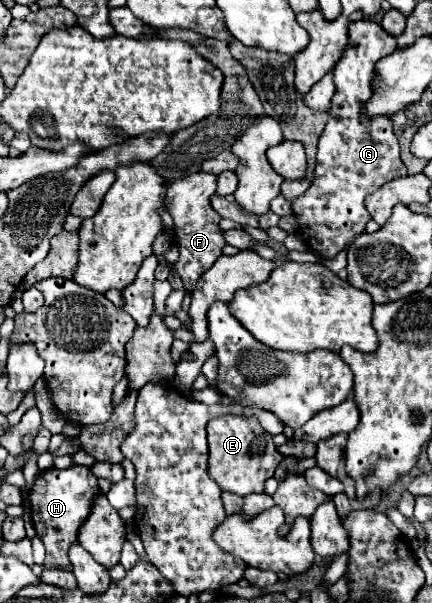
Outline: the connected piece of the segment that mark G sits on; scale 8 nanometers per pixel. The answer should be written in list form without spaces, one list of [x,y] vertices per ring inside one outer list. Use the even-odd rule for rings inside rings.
[[[359,20],[349,26],[349,44],[337,62],[333,76],[337,92],[331,100],[329,122],[319,136],[317,166],[311,188],[293,200],[293,212],[307,248],[321,258],[333,258],[345,250],[351,240],[365,232],[371,220],[365,198],[377,192],[385,182],[407,176],[407,168],[399,156],[399,142],[393,134],[389,116],[367,116],[365,102],[373,96],[375,64],[397,50],[397,40],[373,20]]]

